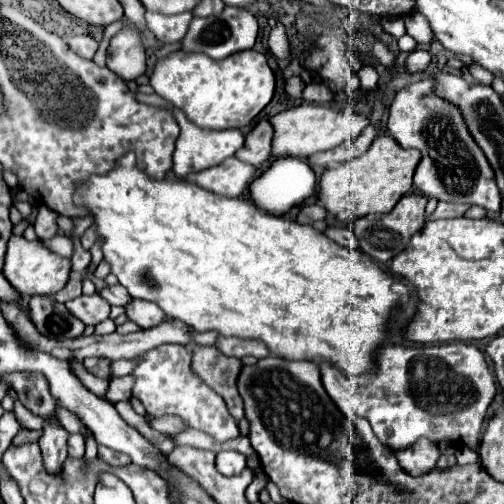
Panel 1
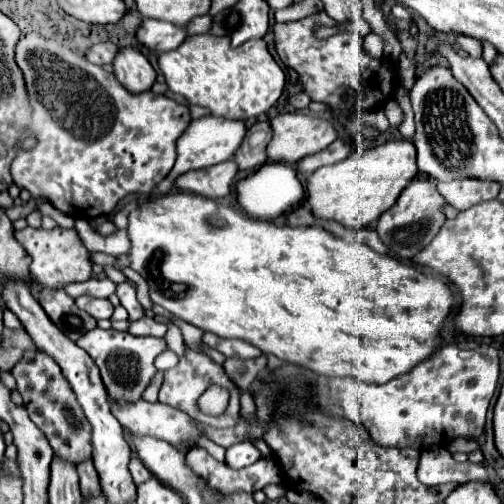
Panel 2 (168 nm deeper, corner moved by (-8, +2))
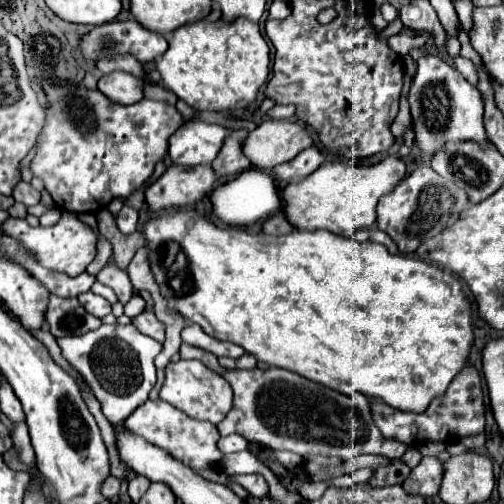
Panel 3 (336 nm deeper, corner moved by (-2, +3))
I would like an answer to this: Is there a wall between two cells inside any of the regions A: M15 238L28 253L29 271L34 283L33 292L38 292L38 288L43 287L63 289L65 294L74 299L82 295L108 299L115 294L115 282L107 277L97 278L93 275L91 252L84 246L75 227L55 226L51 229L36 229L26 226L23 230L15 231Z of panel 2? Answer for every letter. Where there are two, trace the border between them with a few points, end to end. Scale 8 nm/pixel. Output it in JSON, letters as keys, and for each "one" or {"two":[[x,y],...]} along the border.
{"A":{"two":[[93,276],[83,281],[68,282],[63,288]]}}

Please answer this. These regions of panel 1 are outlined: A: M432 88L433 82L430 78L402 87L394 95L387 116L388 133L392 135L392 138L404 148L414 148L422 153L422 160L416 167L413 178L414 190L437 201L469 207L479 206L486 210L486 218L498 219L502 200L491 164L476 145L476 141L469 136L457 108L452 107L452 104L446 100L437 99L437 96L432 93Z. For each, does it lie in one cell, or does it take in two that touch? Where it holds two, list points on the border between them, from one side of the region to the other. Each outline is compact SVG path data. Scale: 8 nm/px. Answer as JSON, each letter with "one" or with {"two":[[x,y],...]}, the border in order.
{"A":"one"}

